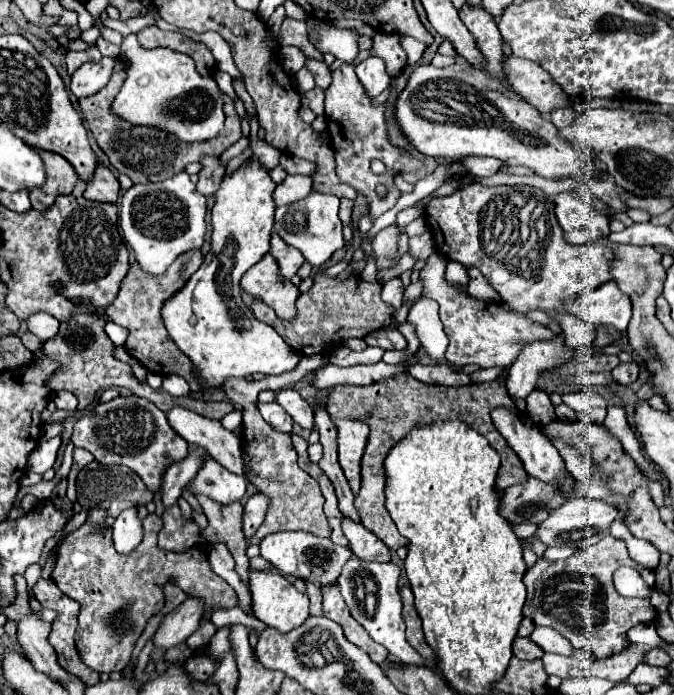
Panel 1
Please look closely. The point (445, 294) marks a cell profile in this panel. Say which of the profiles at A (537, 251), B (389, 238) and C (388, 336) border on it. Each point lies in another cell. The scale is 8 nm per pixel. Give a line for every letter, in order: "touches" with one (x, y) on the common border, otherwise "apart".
A: touches (443, 254)
B: apart
C: apart

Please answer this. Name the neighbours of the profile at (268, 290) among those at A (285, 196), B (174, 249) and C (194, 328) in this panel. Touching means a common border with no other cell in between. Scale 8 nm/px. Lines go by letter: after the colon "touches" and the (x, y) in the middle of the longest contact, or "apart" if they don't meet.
A: apart
B: apart
C: touches (249, 268)

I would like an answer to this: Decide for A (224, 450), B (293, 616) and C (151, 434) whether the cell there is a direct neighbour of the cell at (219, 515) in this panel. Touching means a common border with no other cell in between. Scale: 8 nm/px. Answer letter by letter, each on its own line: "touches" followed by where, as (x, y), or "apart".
A: apart
B: touches (248, 575)
C: apart

